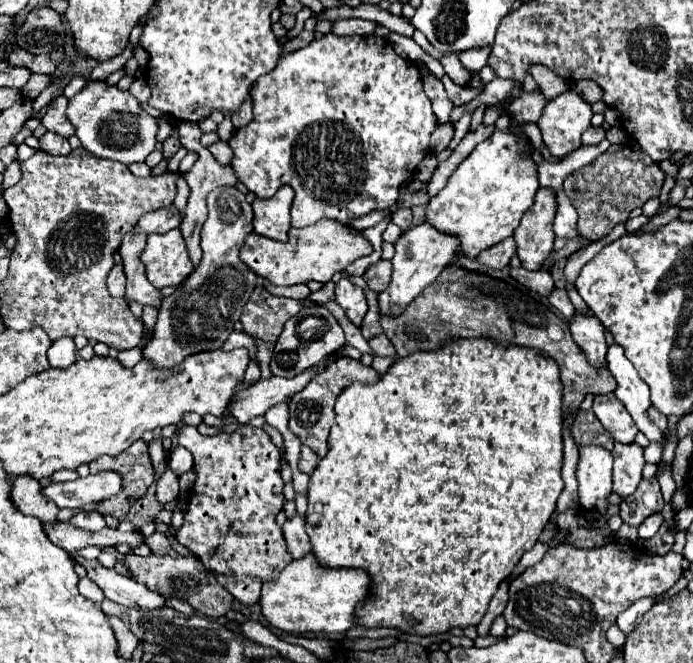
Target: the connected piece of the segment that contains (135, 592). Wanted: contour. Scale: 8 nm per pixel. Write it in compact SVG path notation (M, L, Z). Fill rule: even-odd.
M78 551L72 557L76 563L80 563L88 571L88 577L102 589L102 593L108 599L112 599L120 605L130 605L130 607L138 607L138 609L164 607L164 597L150 591L146 585L136 583L132 577L120 575L114 569L106 569L96 559L86 559Z

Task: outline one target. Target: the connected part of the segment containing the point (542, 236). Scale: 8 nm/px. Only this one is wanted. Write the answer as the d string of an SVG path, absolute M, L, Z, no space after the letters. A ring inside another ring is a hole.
M538 189L532 209L524 213L520 225L516 227L516 233L512 235L516 241L516 253L524 269L528 271L542 269L544 261L552 253L552 245L556 239L552 233L554 215L556 215L554 193L548 189Z

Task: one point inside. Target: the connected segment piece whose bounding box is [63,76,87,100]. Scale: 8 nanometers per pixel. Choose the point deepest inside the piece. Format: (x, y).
(77, 83)

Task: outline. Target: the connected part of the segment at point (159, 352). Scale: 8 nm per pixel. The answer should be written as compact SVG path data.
M236 187L214 189L208 193L206 203L208 219L200 233L202 261L172 295L164 297L152 339L142 349L144 359L154 369L170 369L192 353L220 349L234 331L234 323L240 319L252 289L258 285L256 273L240 259L240 247L252 233L250 203Z

